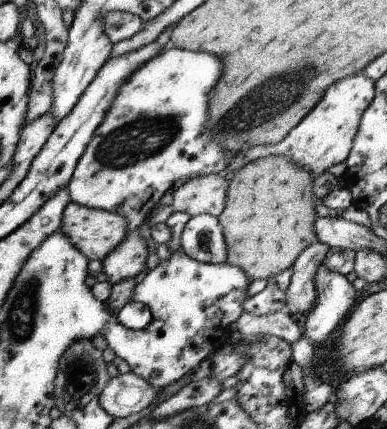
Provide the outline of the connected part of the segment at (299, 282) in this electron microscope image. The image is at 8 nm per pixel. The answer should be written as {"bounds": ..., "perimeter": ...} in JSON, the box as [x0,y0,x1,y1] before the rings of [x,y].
{"bounds":[286,238,329,314],"perimeter":[[[316,238],[292,265],[291,281],[286,290],[286,311],[289,314],[309,313],[314,308],[317,299],[316,270],[329,249],[326,243]]]}

